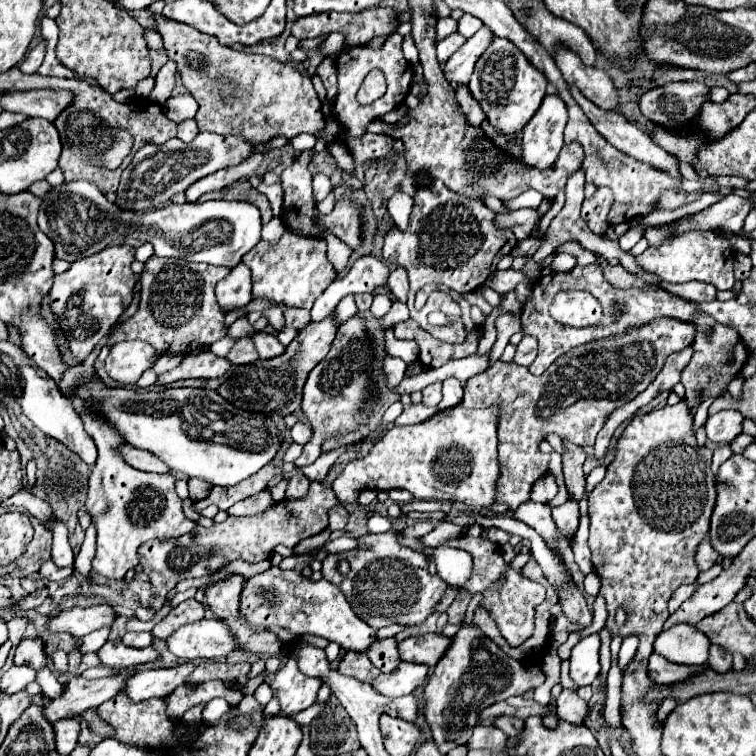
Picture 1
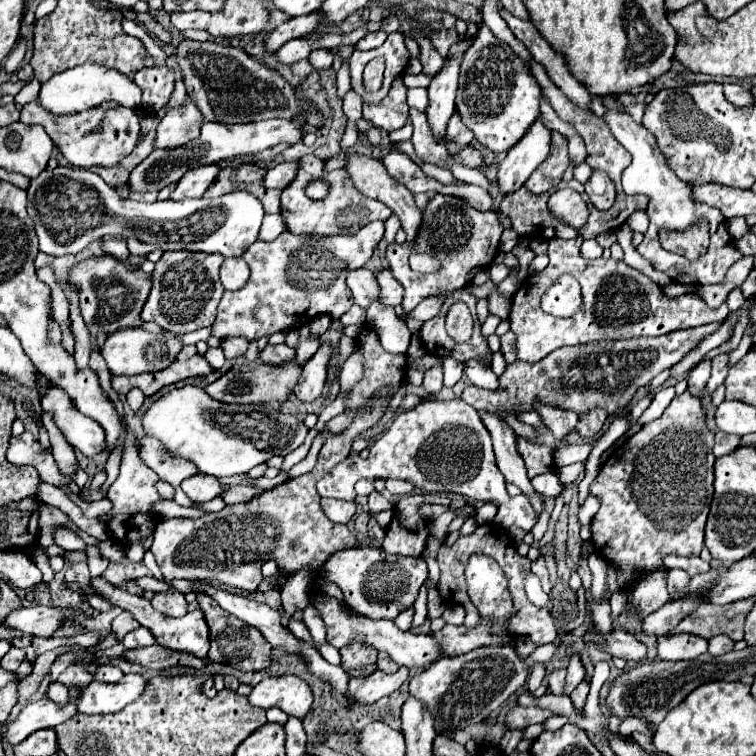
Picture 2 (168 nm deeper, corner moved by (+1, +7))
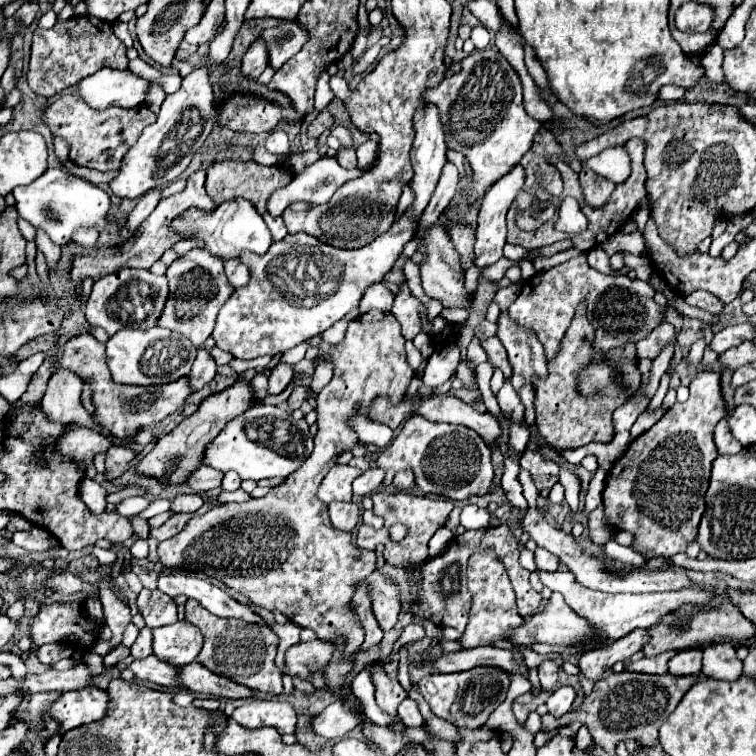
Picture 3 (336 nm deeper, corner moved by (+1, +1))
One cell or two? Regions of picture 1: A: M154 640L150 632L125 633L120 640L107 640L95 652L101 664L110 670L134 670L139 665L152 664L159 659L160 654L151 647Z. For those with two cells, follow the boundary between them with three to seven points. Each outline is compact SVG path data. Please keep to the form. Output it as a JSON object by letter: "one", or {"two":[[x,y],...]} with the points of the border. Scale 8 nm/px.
{"A":{"two":[[120,641],[127,646],[135,648],[150,646]]}}

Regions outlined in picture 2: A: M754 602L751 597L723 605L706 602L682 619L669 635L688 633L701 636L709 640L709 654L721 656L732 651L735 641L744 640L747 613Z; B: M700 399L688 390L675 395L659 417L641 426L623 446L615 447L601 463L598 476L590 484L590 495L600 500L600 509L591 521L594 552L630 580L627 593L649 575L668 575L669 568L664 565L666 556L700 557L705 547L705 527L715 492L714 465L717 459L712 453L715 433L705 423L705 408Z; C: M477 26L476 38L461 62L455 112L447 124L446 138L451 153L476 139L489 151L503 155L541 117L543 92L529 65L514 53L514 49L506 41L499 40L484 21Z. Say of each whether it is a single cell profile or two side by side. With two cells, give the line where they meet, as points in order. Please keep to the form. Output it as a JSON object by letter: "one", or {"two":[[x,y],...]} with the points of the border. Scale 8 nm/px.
{"A":{"two":[[708,639],[713,635],[724,634],[734,641]]},"B":"one","C":{"two":[[455,111],[457,110],[460,113],[465,125],[475,138]]}}

